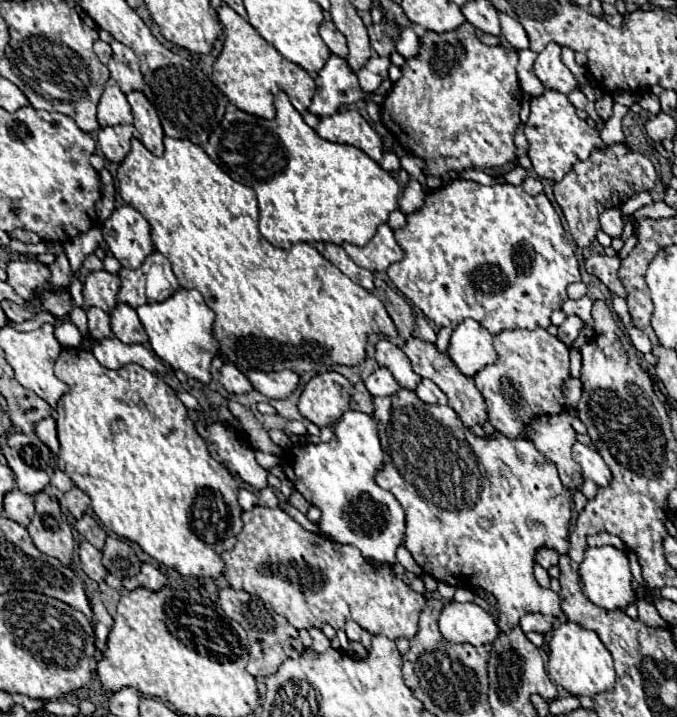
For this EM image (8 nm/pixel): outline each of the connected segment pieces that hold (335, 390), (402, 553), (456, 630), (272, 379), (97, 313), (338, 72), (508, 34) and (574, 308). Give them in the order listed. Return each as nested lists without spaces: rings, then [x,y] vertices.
[[[323,372],[311,378],[301,394],[299,412],[319,428],[333,426],[349,408],[349,380],[337,372]]]
[[[399,546],[395,554],[397,554],[397,562],[399,562],[407,572],[411,572],[411,574],[415,574],[415,576],[421,576],[421,574],[423,574],[423,570],[419,568],[419,564],[413,560],[413,556],[409,554],[409,550],[407,550],[405,546]]]
[[[447,602],[439,616],[439,632],[449,642],[469,642],[473,646],[481,646],[491,644],[497,638],[499,628],[491,614],[475,602]]]
[[[243,370],[245,376],[251,380],[255,390],[259,390],[267,398],[283,400],[287,398],[299,384],[299,374],[293,370],[281,372],[259,372],[259,370]]]
[[[89,308],[87,310],[87,318],[89,318],[89,334],[93,338],[101,340],[101,338],[113,336],[113,332],[109,328],[109,314],[105,314],[99,308]]]
[[[337,54],[329,56],[323,70],[317,74],[315,84],[317,88],[309,112],[317,116],[333,116],[339,106],[353,104],[357,100],[372,101],[381,105],[385,99],[385,96],[377,96],[361,90],[355,72],[349,68],[347,60],[339,58]]]
[[[499,12],[499,22],[501,22],[501,34],[503,38],[515,48],[515,50],[525,50],[529,48],[529,38],[527,38],[527,32],[523,30],[523,26],[513,20],[511,16]]]
[[[585,296],[585,298],[581,298],[581,300],[567,300],[561,310],[563,310],[567,316],[569,316],[569,314],[575,314],[575,316],[579,316],[583,322],[587,322],[589,326],[593,326],[591,304],[593,304],[593,302]]]

